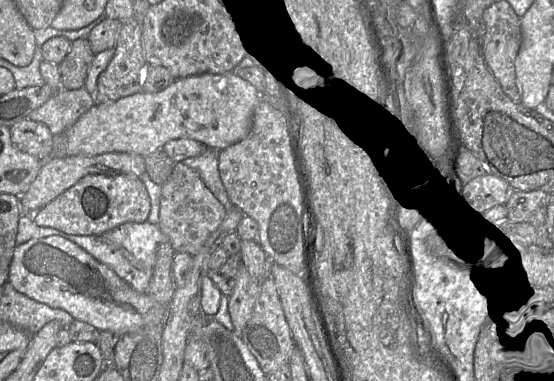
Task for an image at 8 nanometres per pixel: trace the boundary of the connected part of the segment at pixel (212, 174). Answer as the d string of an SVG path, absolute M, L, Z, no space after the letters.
M207 148L198 156L189 157L182 162L197 171L206 186L220 200L226 210L235 207L229 198L219 172L219 153L221 150Z

